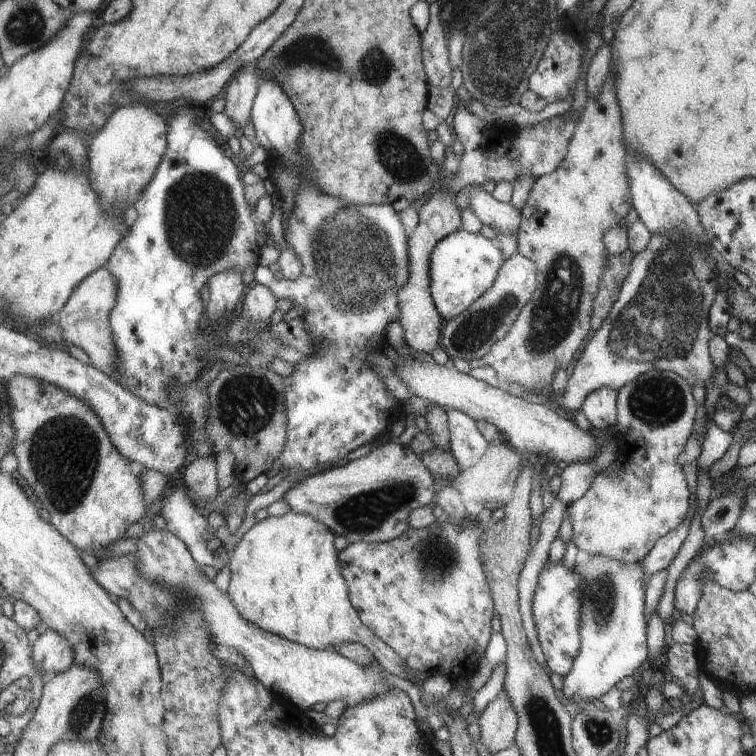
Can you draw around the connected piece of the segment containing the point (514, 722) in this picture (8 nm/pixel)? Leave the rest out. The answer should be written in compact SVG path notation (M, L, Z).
M501 690L485 708L483 716L479 718L481 726L481 742L489 748L489 752L499 752L503 748L509 748L511 742L517 736L519 718L517 710L513 708L513 700L507 690Z

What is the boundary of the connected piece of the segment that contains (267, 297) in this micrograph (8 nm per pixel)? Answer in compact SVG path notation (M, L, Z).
M255 284L243 298L243 310L241 314L249 316L251 320L273 320L273 318L279 318L279 312L277 312L277 294L269 288L269 286L263 286L263 284Z

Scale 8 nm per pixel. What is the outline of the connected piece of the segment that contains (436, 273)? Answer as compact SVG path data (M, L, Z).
M453 232L441 240L431 256L431 294L445 322L453 320L475 300L485 296L495 286L499 272L507 260L509 258L505 256L501 244L483 232Z

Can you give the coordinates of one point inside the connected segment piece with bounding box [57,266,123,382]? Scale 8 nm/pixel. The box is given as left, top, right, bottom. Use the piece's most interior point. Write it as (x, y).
(86, 320)

